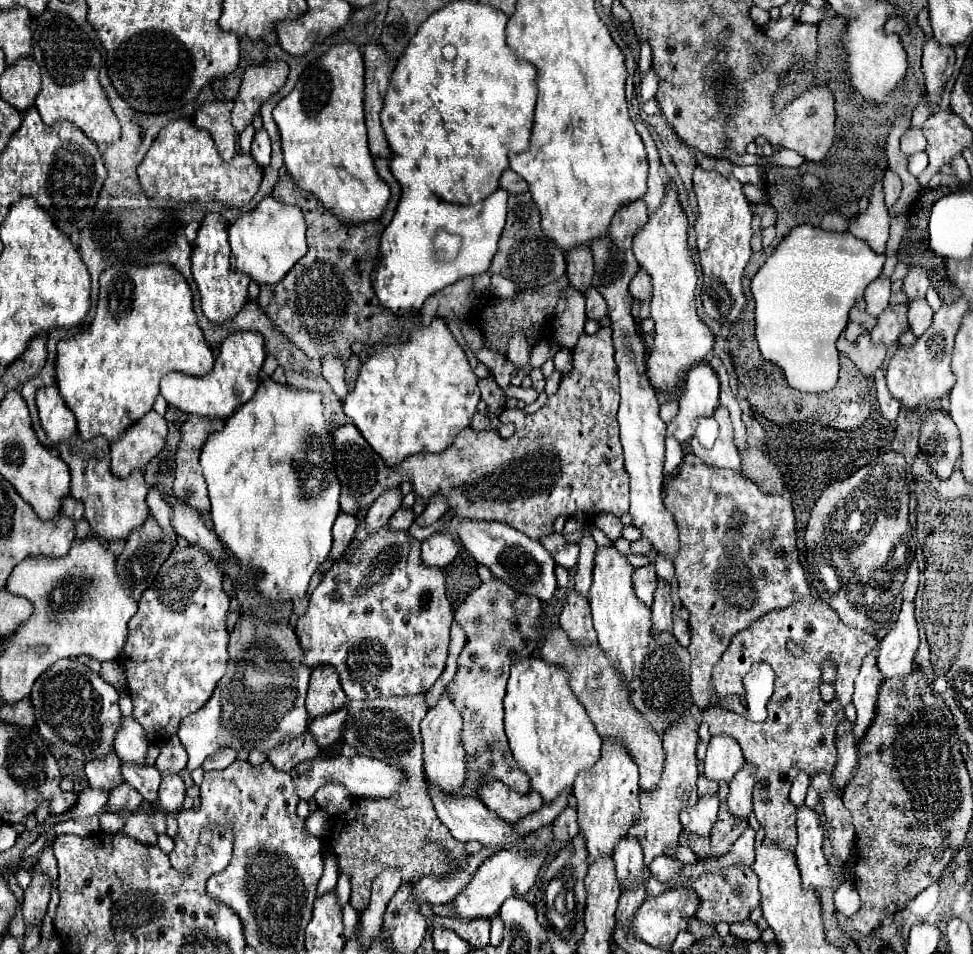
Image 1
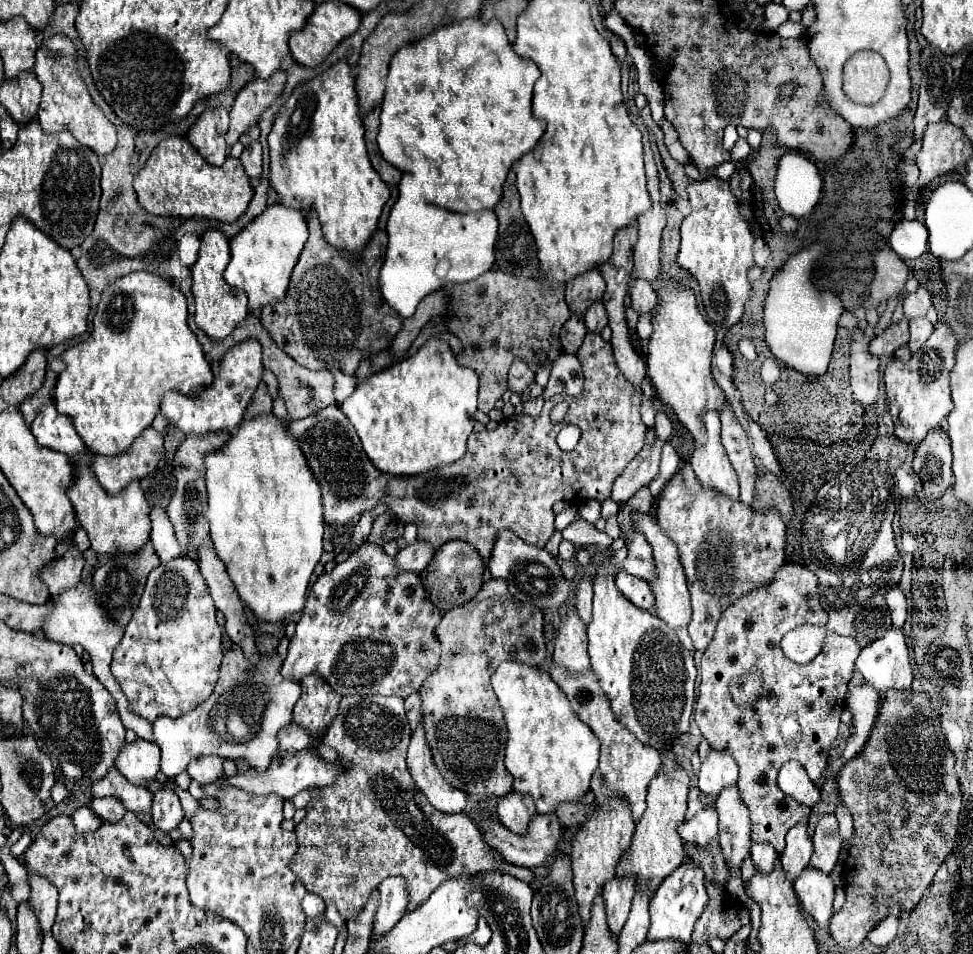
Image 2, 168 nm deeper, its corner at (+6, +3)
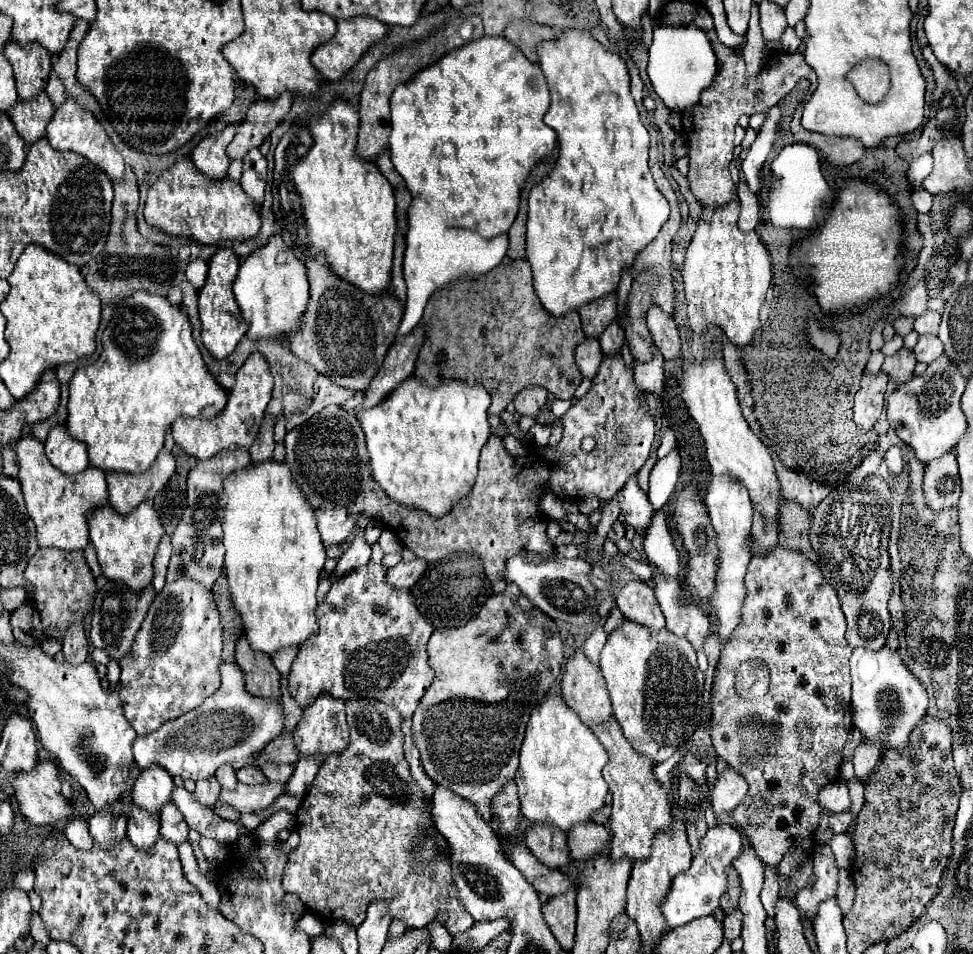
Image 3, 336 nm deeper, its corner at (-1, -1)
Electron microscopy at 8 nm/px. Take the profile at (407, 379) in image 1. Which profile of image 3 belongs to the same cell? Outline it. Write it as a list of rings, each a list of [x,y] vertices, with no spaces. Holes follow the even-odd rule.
[[[408,377],[390,397],[380,405],[360,411],[358,419],[366,433],[366,447],[370,453],[372,477],[386,495],[400,505],[426,511],[430,517],[444,517],[450,509],[466,497],[476,481],[478,455],[492,435],[486,409],[490,397],[482,385],[464,385],[464,381],[444,381],[444,385],[428,387],[416,377]]]

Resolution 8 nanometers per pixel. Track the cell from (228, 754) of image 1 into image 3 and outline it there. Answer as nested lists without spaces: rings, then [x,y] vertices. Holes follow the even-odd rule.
[[[210,777],[208,781],[196,781],[196,789],[192,795],[200,805],[214,807],[218,793],[220,793],[220,785],[216,785],[216,779]]]

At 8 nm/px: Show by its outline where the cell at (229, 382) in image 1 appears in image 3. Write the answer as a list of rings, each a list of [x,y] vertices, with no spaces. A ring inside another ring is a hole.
[[[254,353],[236,373],[236,385],[234,385],[234,389],[228,391],[228,405],[218,417],[214,417],[214,419],[180,417],[180,421],[176,421],[176,425],[172,425],[172,437],[174,437],[176,445],[184,453],[188,453],[200,461],[212,459],[216,453],[220,453],[224,449],[236,449],[236,447],[250,449],[250,445],[254,443],[254,439],[260,431],[266,407],[272,399],[272,385],[274,385],[274,379],[268,371],[268,363],[264,361],[264,357],[260,353]]]

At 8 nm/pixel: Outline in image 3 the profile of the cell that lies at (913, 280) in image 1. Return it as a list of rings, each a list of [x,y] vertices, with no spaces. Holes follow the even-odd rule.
[[[926,311],[922,317],[916,319],[914,331],[918,335],[938,335],[938,325],[940,325],[940,313],[938,311]]]

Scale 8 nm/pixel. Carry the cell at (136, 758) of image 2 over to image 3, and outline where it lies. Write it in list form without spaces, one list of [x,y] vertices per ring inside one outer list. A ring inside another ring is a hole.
[[[152,765],[144,769],[132,789],[132,803],[148,813],[160,813],[160,809],[172,801],[174,781],[166,769]]]

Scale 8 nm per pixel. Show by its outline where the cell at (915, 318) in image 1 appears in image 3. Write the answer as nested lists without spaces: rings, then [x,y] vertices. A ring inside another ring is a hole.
[[[920,337],[918,345],[914,347],[914,355],[918,361],[922,363],[932,363],[934,359],[940,357],[940,353],[944,353],[944,345],[938,337]]]

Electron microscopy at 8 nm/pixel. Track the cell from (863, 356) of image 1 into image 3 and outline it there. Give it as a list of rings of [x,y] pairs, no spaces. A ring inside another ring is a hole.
[[[878,373],[876,377],[866,377],[854,395],[854,423],[862,429],[872,429],[884,407],[884,393],[888,385],[888,375]]]

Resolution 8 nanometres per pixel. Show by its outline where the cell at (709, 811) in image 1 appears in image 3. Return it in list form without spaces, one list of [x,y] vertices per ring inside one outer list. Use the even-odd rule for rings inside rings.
[[[716,825],[706,831],[700,841],[700,853],[692,859],[692,867],[674,877],[674,883],[662,901],[662,913],[666,917],[668,929],[686,925],[698,917],[712,915],[718,909],[718,901],[726,891],[726,869],[742,851],[742,835],[732,825]]]

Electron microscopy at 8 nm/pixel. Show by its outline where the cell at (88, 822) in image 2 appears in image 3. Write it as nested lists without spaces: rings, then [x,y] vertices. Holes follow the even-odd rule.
[[[72,819],[66,823],[66,829],[64,829],[64,835],[66,839],[76,847],[76,849],[82,849],[82,851],[90,851],[92,849],[92,837],[88,833],[88,823],[86,819]]]

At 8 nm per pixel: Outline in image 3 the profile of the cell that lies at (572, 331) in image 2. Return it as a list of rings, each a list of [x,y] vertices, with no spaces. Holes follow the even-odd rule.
[[[584,339],[576,349],[576,365],[586,379],[594,379],[598,375],[604,353],[596,339]]]

